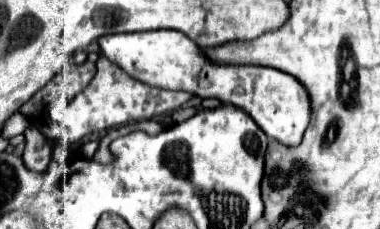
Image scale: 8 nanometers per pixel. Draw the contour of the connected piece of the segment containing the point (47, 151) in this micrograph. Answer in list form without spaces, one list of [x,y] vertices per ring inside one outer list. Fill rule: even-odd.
[[[29,126],[25,130],[25,140],[27,140],[27,146],[23,152],[25,166],[29,166],[29,170],[33,172],[45,172],[53,160],[51,146],[35,126]]]

